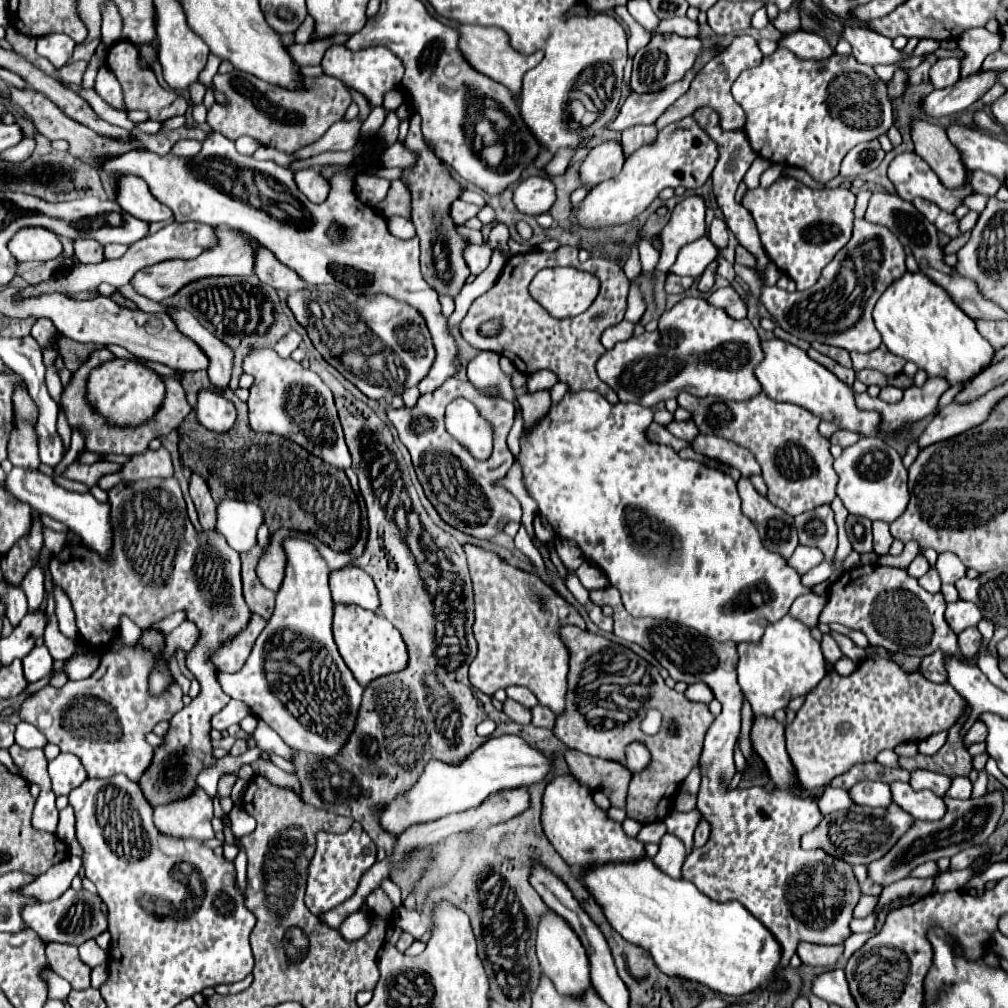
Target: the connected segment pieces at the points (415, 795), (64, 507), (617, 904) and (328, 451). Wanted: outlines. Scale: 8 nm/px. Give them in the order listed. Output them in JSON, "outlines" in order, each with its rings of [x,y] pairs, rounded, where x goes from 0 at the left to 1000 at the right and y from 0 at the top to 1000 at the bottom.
{"outlines":[[[[496,729],[496,731],[486,731],[456,759],[442,759],[438,755],[427,753],[427,757],[421,761],[417,775],[397,793],[387,797],[381,805],[377,805],[377,816],[383,824],[397,826],[401,824],[401,820],[407,820],[411,816],[433,814],[448,807],[464,805],[476,799],[490,785],[526,781],[530,777],[536,777],[548,765],[550,759],[548,751],[552,749],[554,747],[540,747],[524,739],[514,729]]],[[[14,463],[8,469],[6,475],[6,485],[20,497],[28,499],[32,507],[50,511],[56,517],[62,517],[67,521],[69,527],[81,533],[81,539],[91,543],[91,547],[97,547],[101,555],[109,555],[109,545],[111,545],[111,523],[109,523],[109,503],[107,499],[95,497],[89,489],[71,489],[62,485],[60,481],[54,479],[52,473],[40,469],[40,467],[28,467],[24,463]]],[[[643,850],[631,856],[603,856],[599,860],[583,862],[577,870],[583,884],[599,900],[599,908],[603,910],[607,920],[611,920],[611,924],[619,928],[619,932],[623,932],[625,936],[641,941],[647,947],[651,959],[661,967],[692,973],[706,983],[724,989],[736,989],[750,981],[782,981],[782,973],[774,969],[774,938],[770,936],[768,928],[732,894],[710,896],[694,886],[685,874],[659,868],[659,864],[655,864]]],[[[272,346],[250,348],[242,356],[242,368],[252,372],[252,382],[248,384],[246,394],[246,414],[248,424],[254,430],[272,430],[282,436],[290,436],[333,465],[345,465],[349,461],[329,388],[312,368],[302,366],[292,356],[278,356]]]]}

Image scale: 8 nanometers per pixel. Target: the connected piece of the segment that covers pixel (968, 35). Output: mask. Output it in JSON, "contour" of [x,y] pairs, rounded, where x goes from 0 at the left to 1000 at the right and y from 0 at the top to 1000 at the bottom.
{"contour":[[[962,29],[956,31],[956,35],[950,39],[950,49],[956,53],[952,59],[952,78],[958,78],[974,68],[974,61],[980,53],[990,51],[990,33],[982,33],[978,29]]]}

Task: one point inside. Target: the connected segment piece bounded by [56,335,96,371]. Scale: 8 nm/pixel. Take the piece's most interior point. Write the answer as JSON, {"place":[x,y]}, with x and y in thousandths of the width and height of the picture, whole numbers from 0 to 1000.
{"place":[72,350]}

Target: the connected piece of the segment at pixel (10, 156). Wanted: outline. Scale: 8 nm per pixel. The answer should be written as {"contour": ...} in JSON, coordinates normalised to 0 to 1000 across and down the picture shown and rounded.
{"contour":[[[26,136],[26,138],[22,138],[18,144],[6,148],[6,150],[2,152],[2,158],[12,160],[12,162],[20,162],[20,160],[24,160],[24,158],[28,158],[28,156],[32,154],[34,146],[36,146],[36,140],[34,140],[32,136]]]}

